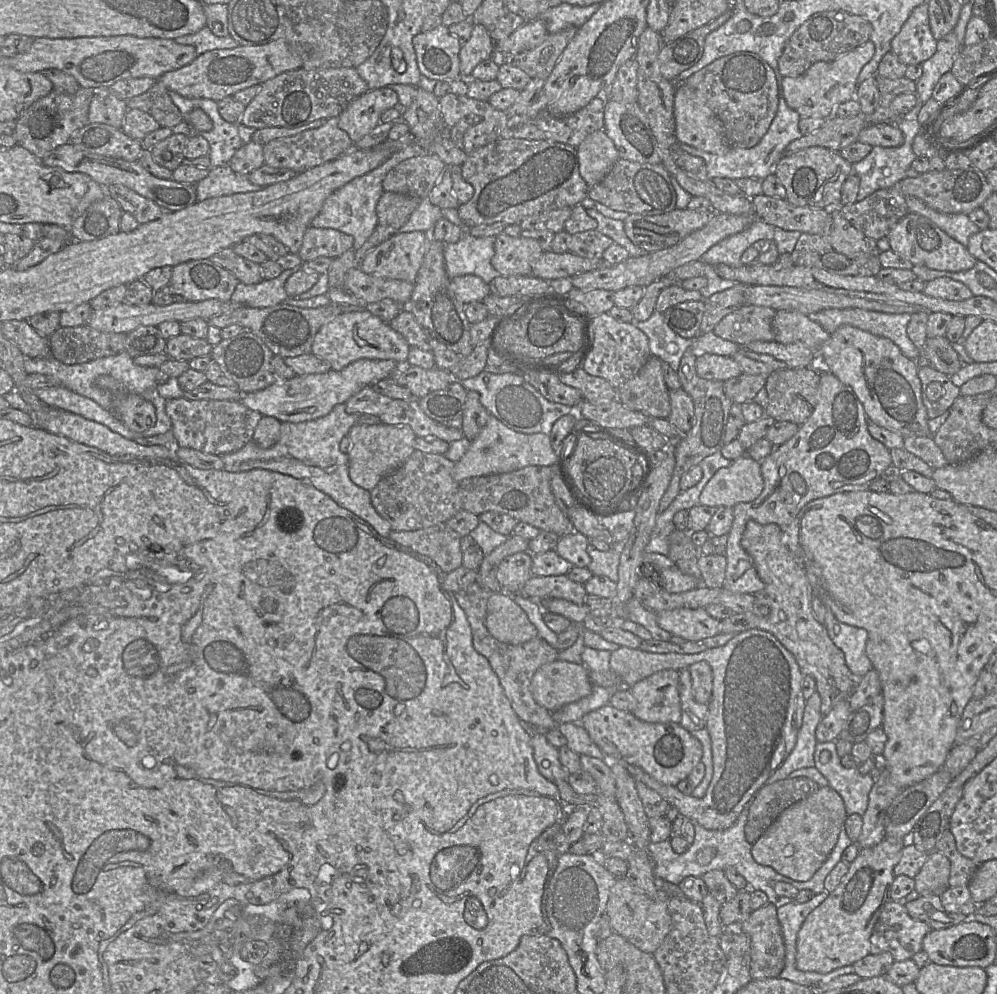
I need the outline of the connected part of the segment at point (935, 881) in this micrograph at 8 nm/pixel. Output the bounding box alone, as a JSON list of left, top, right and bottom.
[914,851,951,896]

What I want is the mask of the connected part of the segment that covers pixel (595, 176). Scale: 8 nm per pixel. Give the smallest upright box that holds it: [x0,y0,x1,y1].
[576,130,620,187]

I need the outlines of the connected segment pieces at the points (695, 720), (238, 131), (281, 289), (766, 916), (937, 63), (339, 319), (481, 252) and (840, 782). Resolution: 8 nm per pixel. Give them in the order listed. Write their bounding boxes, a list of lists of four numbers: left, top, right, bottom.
[[679,668,708,732],[168,90,257,168],[231,270,295,308],[742,904,786,978],[916,31,961,103],[312,310,410,371],[444,229,500,284],[814,741,875,816]]

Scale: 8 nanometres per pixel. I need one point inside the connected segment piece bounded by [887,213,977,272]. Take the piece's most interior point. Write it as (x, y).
(916, 238)

